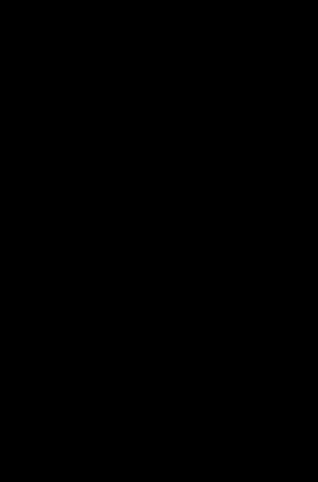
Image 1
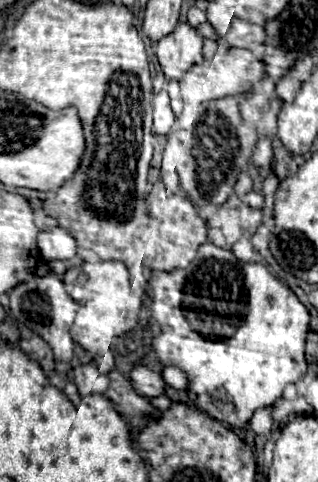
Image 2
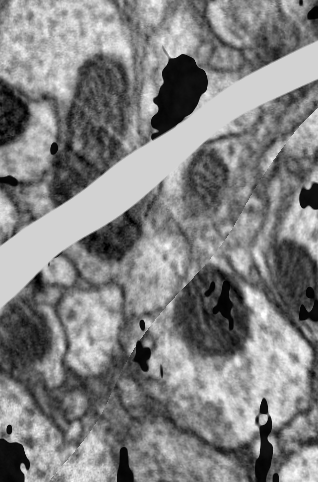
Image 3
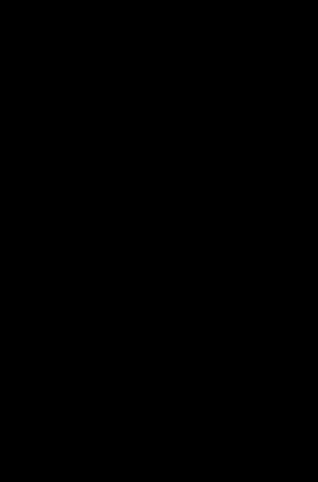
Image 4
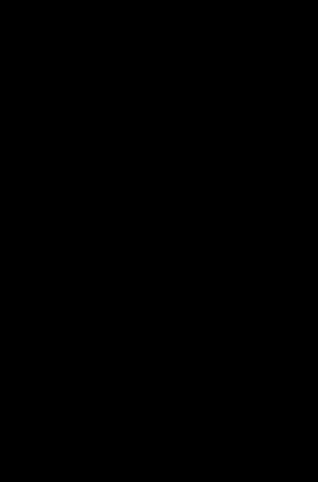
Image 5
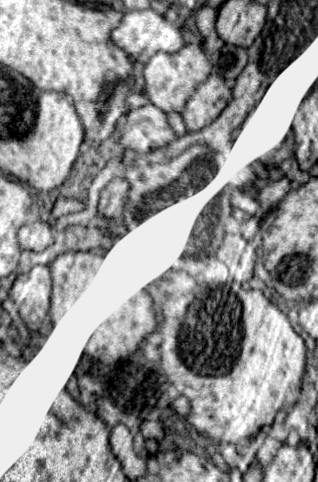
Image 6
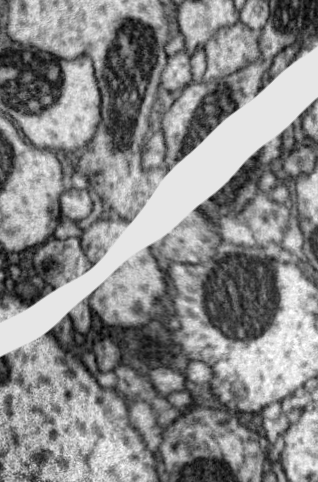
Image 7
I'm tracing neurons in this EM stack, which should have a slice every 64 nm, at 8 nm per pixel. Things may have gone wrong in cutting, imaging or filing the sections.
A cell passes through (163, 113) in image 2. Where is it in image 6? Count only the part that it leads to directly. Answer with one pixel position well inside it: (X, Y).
(147, 127)

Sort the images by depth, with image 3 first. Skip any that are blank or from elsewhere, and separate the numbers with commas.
3, 2, 7, 6

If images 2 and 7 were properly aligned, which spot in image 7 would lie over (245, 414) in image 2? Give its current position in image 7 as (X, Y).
(260, 404)

